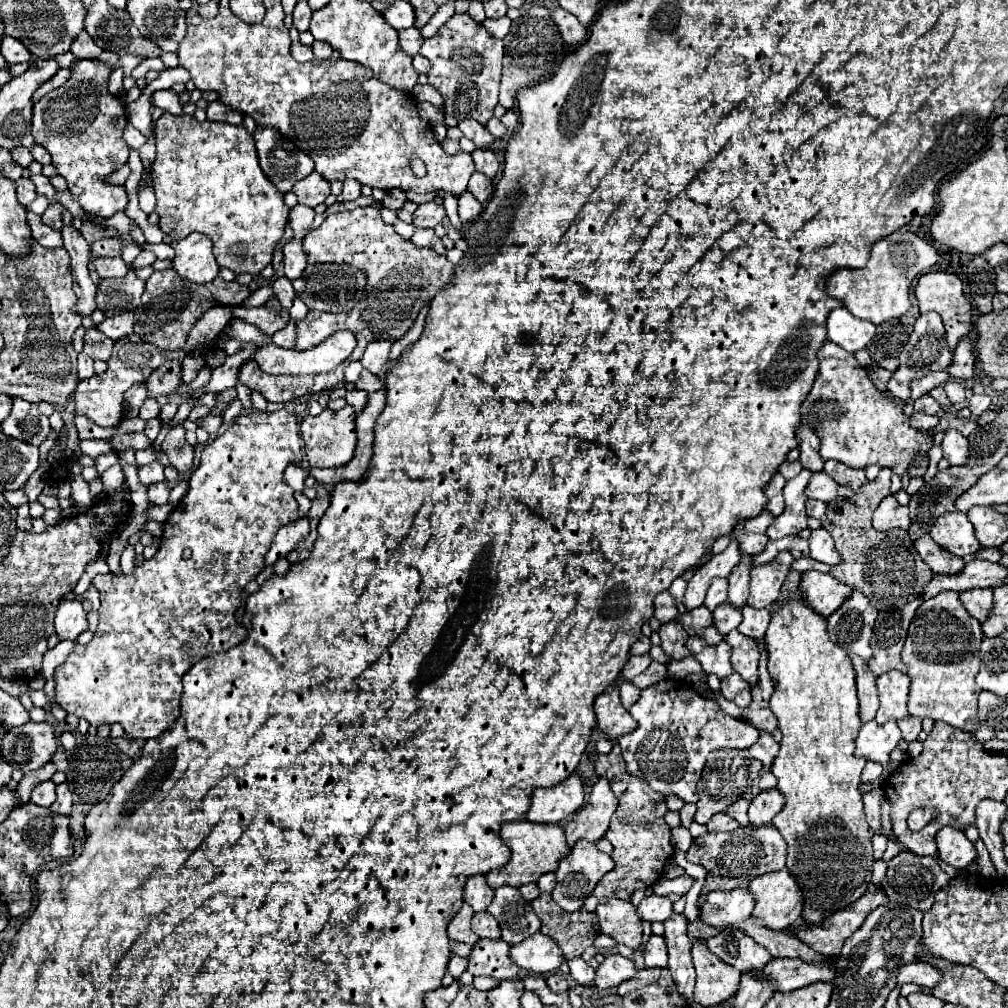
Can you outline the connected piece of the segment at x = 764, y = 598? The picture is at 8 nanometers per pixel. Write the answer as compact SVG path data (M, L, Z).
M782 551L774 557L774 561L752 569L750 597L748 597L750 607L756 607L756 609L770 607L770 603L774 603L778 599L780 587L786 579L786 573L788 573L794 559L796 557L790 551Z

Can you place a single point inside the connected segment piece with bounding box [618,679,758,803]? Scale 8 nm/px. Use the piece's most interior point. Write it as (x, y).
(677, 729)

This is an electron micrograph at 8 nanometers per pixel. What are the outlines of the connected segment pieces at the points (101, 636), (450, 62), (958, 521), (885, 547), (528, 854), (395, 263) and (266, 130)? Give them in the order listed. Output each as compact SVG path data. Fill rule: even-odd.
M280 409L274 413L262 411L262 413L250 413L250 415L240 415L236 417L232 423L232 427L228 427L222 435L218 435L212 443L208 443L202 449L200 455L200 465L192 471L190 475L190 489L188 493L182 497L182 501L174 507L174 511L170 513L170 519L164 523L164 533L160 539L160 549L158 553L144 561L142 565L136 567L136 571L132 575L114 575L114 573L106 573L106 575L96 575L92 579L92 585L98 589L102 605L100 605L100 623L98 623L98 631L94 633L94 639L88 645L76 645L74 651L68 655L68 659L56 667L54 671L54 681L56 681L56 703L66 711L66 713L74 713L76 717L86 719L90 725L98 727L98 725L112 725L112 723L120 723L126 731L126 735L130 735L132 739L152 739L158 737L162 731L166 731L180 715L180 695L182 695L182 675L192 667L192 663L200 661L202 657L220 653L224 649L230 649L234 645L238 645L240 641L246 639L246 629L242 625L236 623L234 613L240 607L242 601L242 593L244 593L244 585L254 581L256 575L264 569L264 555L276 535L276 531L282 525L288 525L290 521L298 519L298 503L294 499L294 491L292 487L286 485L282 471L288 463L292 461L302 461L302 453L300 453L300 431L298 431L298 421L296 415ZM190 549L192 557L190 559L182 559L182 551Z
M454 15L444 23L438 33L424 41L420 55L430 59L432 69L428 71L428 83L444 99L444 115L460 119L476 119L478 123L488 123L492 111L498 103L500 71L504 43L502 39L492 37L484 25L478 25L470 15Z
M962 511L944 513L942 517L938 517L930 529L930 535L938 545L958 557L970 555L980 549L980 543L974 537L974 527Z
M884 467L874 481L858 491L840 487L838 497L828 503L830 507L822 517L822 525L832 535L842 559L838 567L830 567L830 575L840 583L846 583L852 589L864 593L876 609L904 607L904 603L918 599L922 593L922 585L932 579L928 563L920 559L906 531L880 533L872 527L872 513L876 511L880 501L890 495L890 477L892 471Z
M528 819L508 821L502 825L500 837L510 847L512 859L502 869L494 869L486 875L486 881L492 889L498 889L502 885L522 887L532 881L538 881L544 873L554 871L558 867L558 861L570 851L560 825L540 825L540 823L530 823Z
M374 207L352 209L326 217L322 225L310 231L304 238L304 251L308 253L310 264L352 265L356 269L362 269L366 279L384 279L384 287L366 287L368 307L364 307L364 311L346 311L346 313L308 311L306 319L298 323L296 349L316 347L336 331L352 331L356 335L358 345L354 353L348 357L348 361L360 361L366 343L370 341L400 339L404 331L412 327L416 315L420 313L420 307L424 307L426 303L430 303L434 295L444 291L454 275L454 265L444 255L436 255L424 247L416 247L412 241L404 243L404 239L394 231L394 227L382 221L380 211Z
M258 127L254 133L260 167L266 177L280 189L280 193L292 191L294 183L314 171L312 159L302 153L292 141L276 133L272 127Z

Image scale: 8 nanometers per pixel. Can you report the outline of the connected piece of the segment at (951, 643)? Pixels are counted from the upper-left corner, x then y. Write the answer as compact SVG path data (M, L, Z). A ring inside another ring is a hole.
M942 591L940 595L926 599L918 611L914 621L910 623L908 629L908 637L902 649L902 661L908 667L908 677L912 679L910 683L910 695L908 695L908 711L914 717L930 717L930 719L940 719L944 723L948 723L950 727L956 727L960 731L966 733L976 733L976 727L980 727L978 721L978 695L980 695L980 687L976 687L976 673L980 667L980 643L982 643L982 627L976 619L972 619L968 615L968 611L964 609L964 605L960 603L960 593L958 591ZM942 627L958 627L956 633L946 633L946 629Z

